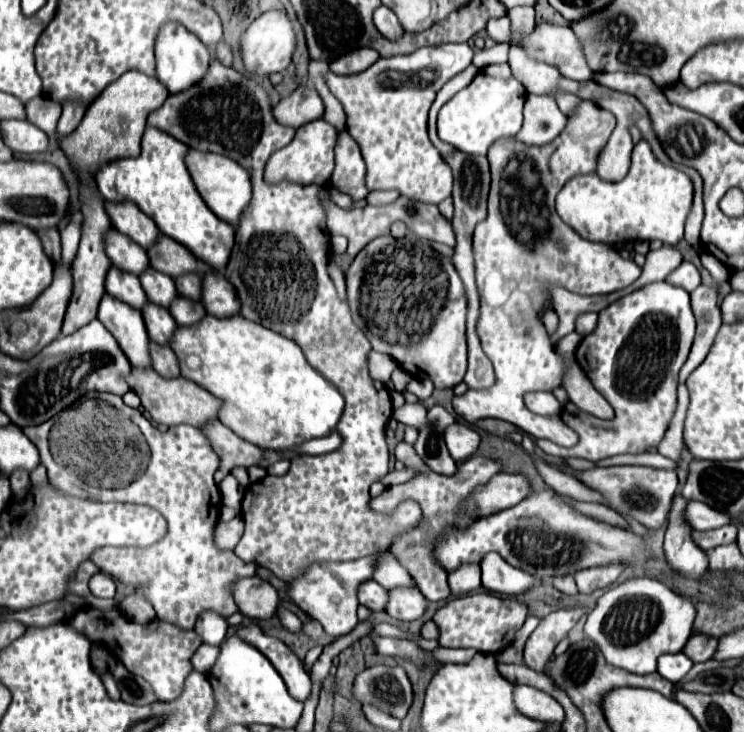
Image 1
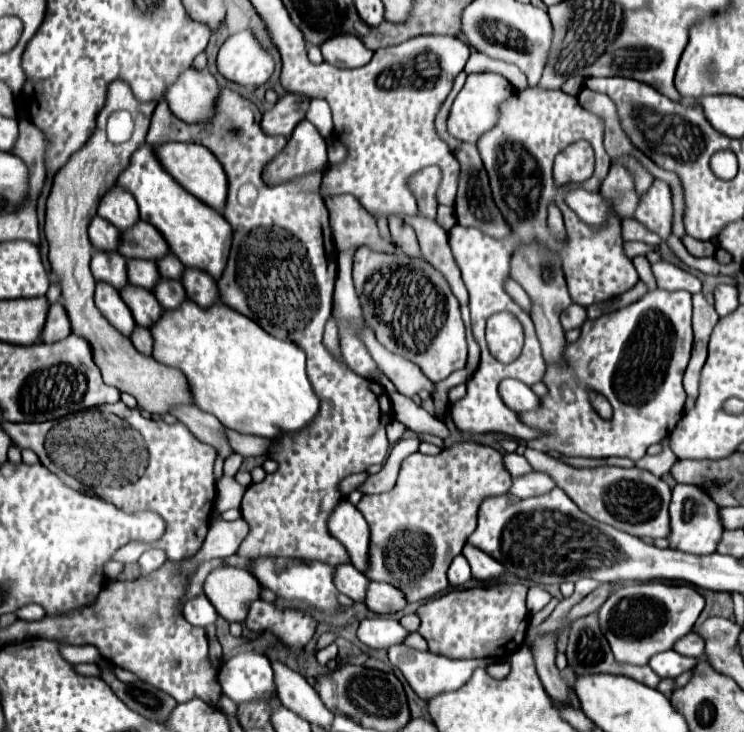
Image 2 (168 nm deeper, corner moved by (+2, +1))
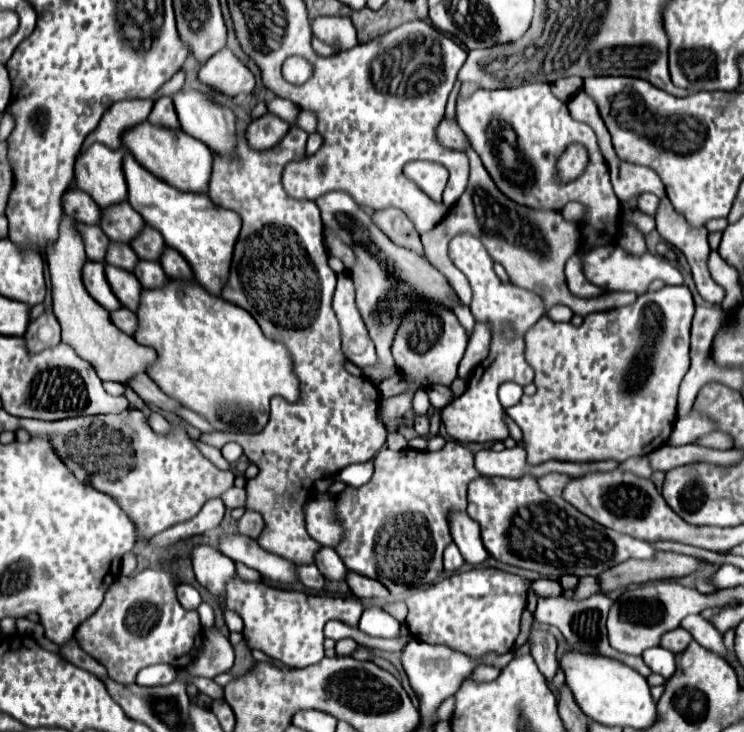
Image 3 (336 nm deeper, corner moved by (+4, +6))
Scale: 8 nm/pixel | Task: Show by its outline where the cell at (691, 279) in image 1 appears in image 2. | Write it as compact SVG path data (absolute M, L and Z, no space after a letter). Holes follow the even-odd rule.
M657 261L651 265L651 269L653 269L653 275L657 279L659 289L665 289L665 291L685 289L689 293L701 291L701 281L695 275L679 269L677 265L671 265L667 261Z

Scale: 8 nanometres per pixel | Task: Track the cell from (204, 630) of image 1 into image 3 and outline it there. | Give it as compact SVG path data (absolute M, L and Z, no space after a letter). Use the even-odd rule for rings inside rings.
M179 584L177 586L177 598L179 598L179 602L181 602L181 606L185 610L197 610L199 604L203 602L201 594L193 586L189 586L189 584Z

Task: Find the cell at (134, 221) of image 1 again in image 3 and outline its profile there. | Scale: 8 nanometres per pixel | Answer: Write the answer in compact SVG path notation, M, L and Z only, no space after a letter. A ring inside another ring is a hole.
M93 144L85 154L77 156L77 162L75 162L77 188L87 192L103 210L127 200L127 182L121 168L123 156L125 156L125 150L109 150L103 144Z

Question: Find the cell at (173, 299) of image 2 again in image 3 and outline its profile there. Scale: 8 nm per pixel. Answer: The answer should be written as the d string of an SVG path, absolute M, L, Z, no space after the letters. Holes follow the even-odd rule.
M141 260L141 262L137 264L135 276L139 278L139 282L141 282L141 286L143 286L145 290L161 288L161 286L165 286L167 280L169 280L169 278L165 276L165 272L163 272L163 268L161 268L159 262L147 262L147 260Z

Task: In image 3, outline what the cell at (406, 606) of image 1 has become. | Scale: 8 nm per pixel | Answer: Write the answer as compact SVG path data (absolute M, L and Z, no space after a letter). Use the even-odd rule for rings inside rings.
M357 572L347 574L347 584L357 598L387 598L389 596L389 590L381 582L361 576Z

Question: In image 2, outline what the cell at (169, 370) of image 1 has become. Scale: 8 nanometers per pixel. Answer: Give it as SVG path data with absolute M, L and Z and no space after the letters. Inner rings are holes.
M135 325L135 329L133 329L129 339L135 345L135 349L139 349L145 355L151 355L151 351L153 351L153 337L151 337L149 329L145 329L141 325Z

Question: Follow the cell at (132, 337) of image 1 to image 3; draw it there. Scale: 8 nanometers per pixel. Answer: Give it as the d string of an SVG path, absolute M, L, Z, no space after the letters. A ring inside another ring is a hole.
M87 262L83 268L83 282L87 292L109 312L115 312L117 308L123 308L117 296L113 294L107 278L105 278L105 266L99 262Z

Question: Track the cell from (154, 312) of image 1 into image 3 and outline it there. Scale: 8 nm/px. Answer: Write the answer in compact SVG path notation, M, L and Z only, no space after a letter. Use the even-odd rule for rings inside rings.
M105 266L105 276L113 288L113 294L117 294L119 302L133 312L139 310L143 288L137 276L133 276L131 272L121 272L121 268L113 268L113 266Z

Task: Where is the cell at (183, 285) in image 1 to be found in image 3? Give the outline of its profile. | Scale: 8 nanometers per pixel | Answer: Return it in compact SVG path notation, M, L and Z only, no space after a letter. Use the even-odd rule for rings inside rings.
M145 226L141 236L137 236L137 240L133 240L131 248L137 252L137 256L141 256L141 260L159 262L163 256L163 250L165 250L165 242L157 230L153 230L151 226Z

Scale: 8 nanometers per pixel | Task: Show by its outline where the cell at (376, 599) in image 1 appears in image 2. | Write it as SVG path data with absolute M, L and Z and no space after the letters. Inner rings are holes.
M351 563L337 565L333 573L335 573L333 583L335 583L339 593L351 597L353 601L363 601L365 599L369 579L363 573L359 573Z

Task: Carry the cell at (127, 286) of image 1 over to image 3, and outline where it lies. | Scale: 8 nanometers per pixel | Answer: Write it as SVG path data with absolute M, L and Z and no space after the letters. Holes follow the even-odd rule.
M79 224L79 232L85 240L85 252L91 262L105 262L107 248L109 248L109 238L101 232L101 228L89 228L85 224Z

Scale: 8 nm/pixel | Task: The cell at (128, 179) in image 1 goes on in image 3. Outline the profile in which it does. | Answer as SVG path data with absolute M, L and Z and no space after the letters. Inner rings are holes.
M129 152L125 156L125 162L123 162L123 172L125 172L125 180L127 180L127 188L129 188L129 204L133 210L137 210L143 218L145 218L145 224L155 228L157 232L161 232L165 244L177 252L183 254L183 258L189 262L189 266L193 268L193 274L195 274L195 280L207 290L211 292L213 296L219 296L221 294L221 288L223 284L227 282L227 276L229 276L229 266L231 266L231 256L233 256L233 246L237 242L237 236L239 236L239 230L241 230L241 218L231 212L231 210L225 210L225 208L219 208L215 206L207 194L193 194L193 192L181 192L173 186L169 186L167 182L159 180L157 176L153 176L149 170L145 170Z

